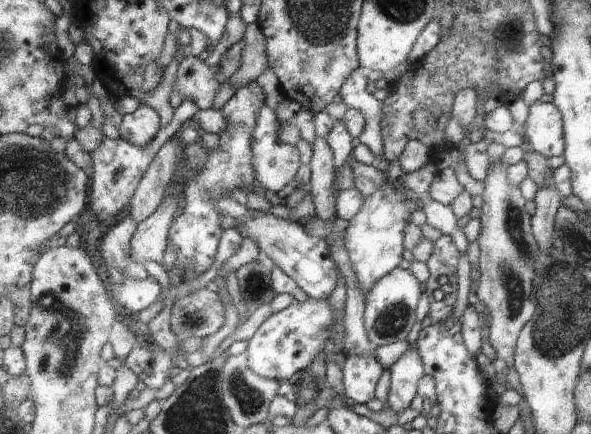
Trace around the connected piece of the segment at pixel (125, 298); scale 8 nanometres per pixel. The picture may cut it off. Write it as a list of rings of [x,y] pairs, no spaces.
[[[150,275],[143,281],[133,281],[132,279],[125,279],[122,286],[114,284],[114,291],[112,296],[126,308],[131,310],[132,315],[137,315],[141,310],[150,308],[162,294],[162,284]]]

